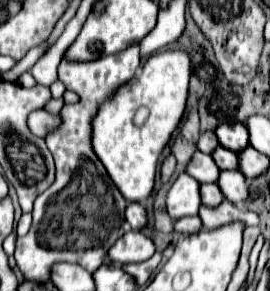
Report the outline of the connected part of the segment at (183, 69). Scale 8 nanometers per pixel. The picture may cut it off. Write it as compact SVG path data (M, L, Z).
M187 51L155 53L145 61L133 81L123 85L109 103L99 107L93 119L93 149L129 203L147 201L155 189L157 159L185 115L191 73L193 63Z

